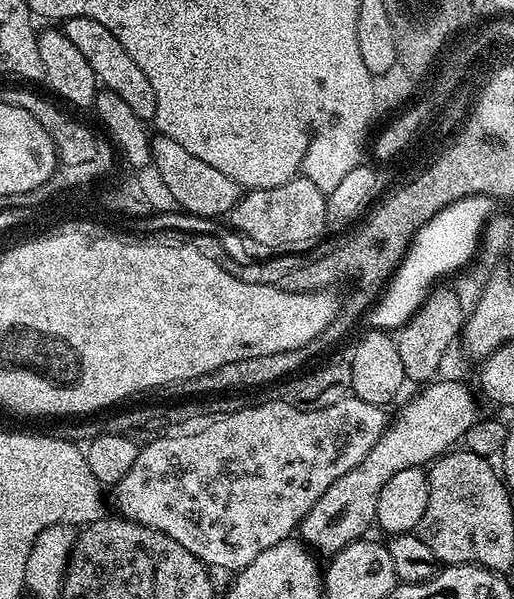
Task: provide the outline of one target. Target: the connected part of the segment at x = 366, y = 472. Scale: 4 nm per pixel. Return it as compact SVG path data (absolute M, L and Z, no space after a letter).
M451 378L439 381L432 380L416 389L419 391L388 421L377 444L369 448L369 456L365 456L361 464L349 468L345 476L337 476L337 480L325 488L321 500L317 500L299 521L298 537L316 555L334 556L349 544L360 541L366 535L363 533L376 525L377 496L381 496L381 488L389 484L389 479L397 476L397 472L405 472L405 468L426 467L448 453L456 444L462 443L465 432L479 421L480 399L476 391Z

